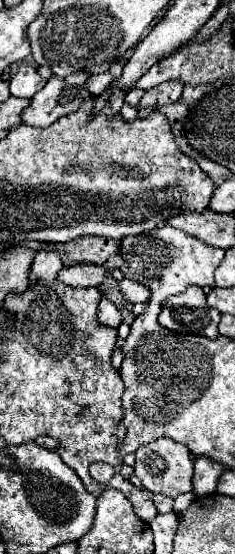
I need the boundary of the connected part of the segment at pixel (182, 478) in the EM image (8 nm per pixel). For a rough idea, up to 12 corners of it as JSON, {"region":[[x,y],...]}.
{"region":[[173,439],[135,451],[135,475],[159,495],[193,491],[193,455]]}

